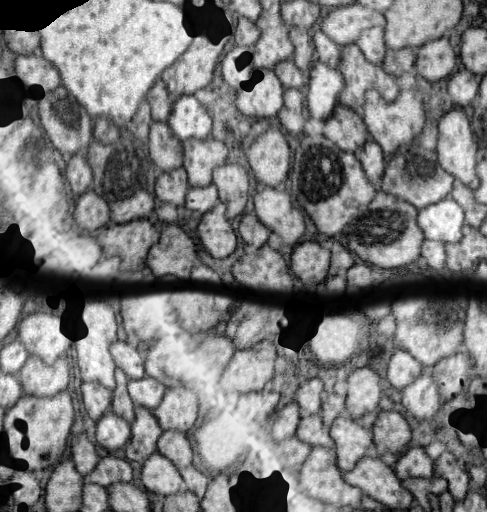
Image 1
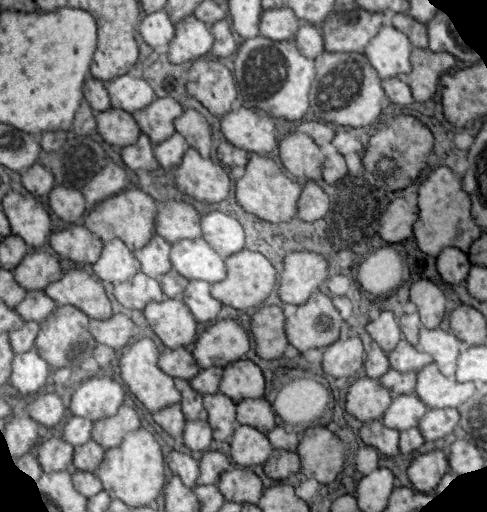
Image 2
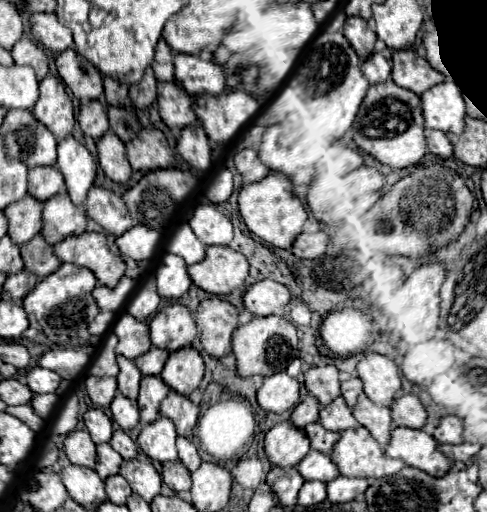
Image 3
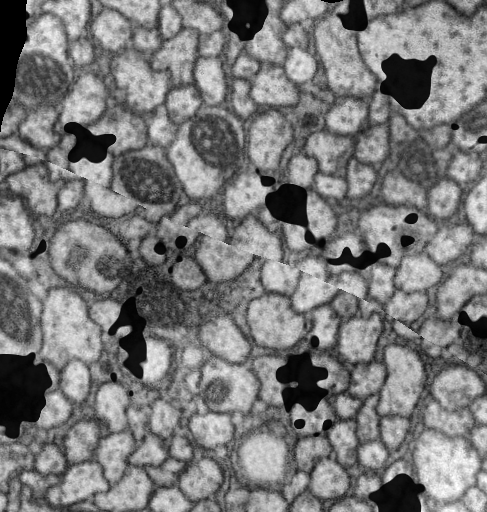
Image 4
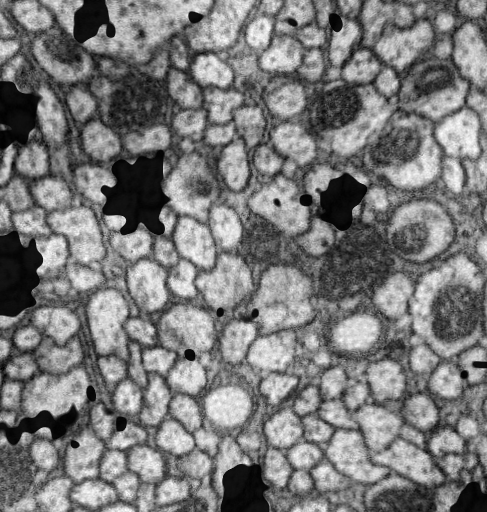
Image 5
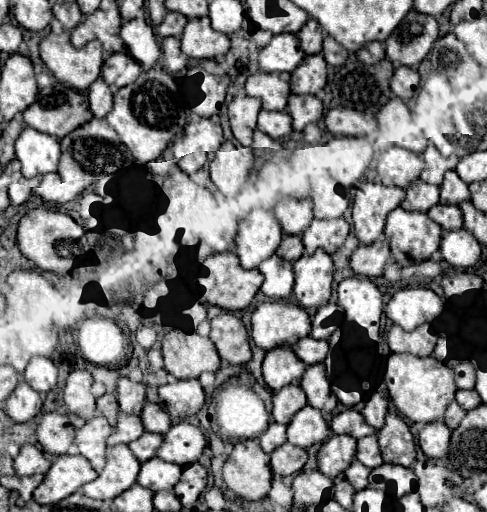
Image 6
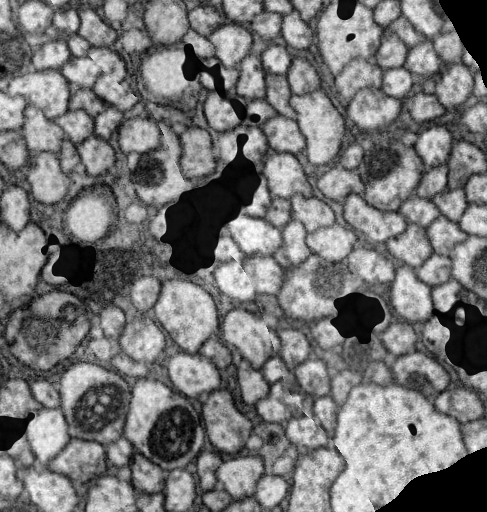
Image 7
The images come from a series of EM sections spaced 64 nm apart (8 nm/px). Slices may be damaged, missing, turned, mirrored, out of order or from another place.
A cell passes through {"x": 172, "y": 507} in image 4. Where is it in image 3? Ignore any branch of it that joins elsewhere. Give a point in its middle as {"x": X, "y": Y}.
{"x": 315, "y": 466}

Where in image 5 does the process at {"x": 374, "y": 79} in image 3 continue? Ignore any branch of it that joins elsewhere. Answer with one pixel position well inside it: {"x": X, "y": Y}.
{"x": 387, "y": 81}

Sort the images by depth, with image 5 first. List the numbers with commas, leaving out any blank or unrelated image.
5, 1, 6, 2, 4, 7, 3

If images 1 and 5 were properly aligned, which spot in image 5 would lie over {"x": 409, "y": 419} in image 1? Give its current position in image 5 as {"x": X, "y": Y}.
{"x": 434, "y": 403}

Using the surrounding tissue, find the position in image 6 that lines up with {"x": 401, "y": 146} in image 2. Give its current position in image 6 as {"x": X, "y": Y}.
{"x": 46, "y": 238}

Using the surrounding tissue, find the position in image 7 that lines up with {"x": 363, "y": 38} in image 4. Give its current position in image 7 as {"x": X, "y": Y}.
{"x": 335, "y": 507}

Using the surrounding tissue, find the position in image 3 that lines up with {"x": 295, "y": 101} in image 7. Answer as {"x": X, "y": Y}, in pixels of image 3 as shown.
{"x": 116, "y": 366}

